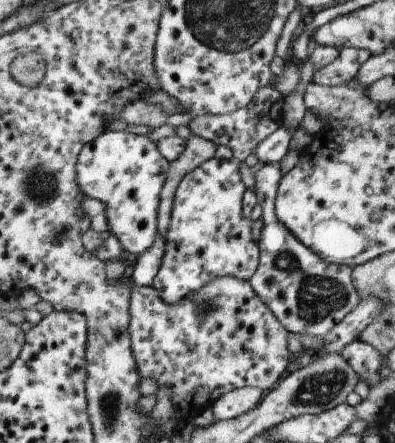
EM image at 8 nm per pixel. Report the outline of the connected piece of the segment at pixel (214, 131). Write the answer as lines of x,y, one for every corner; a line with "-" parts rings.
260,87
252,101
229,114
216,114
192,117
186,125
193,136
203,137
212,141
214,145
226,146
233,153
233,157
240,162
255,151
257,144
264,141
281,125
282,106
285,96
273,87

